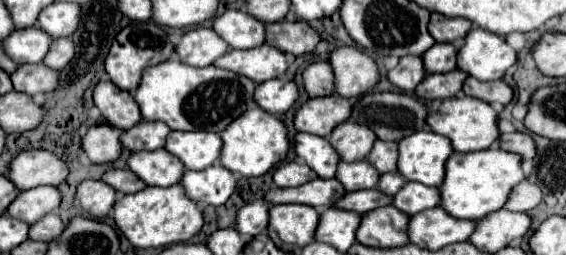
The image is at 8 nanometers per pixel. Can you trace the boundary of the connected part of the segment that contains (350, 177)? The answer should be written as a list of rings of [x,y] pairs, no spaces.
[[[341,162],[337,168],[337,180],[345,186],[347,192],[375,188],[381,174],[367,162]]]

